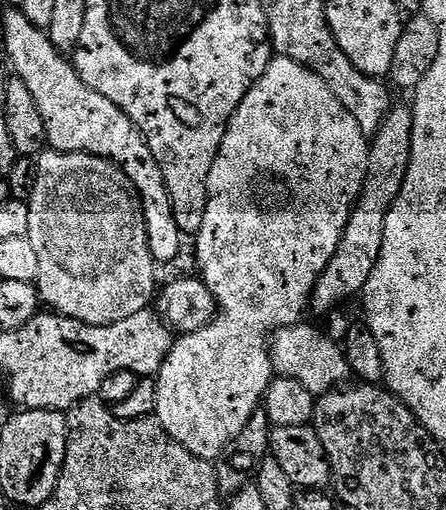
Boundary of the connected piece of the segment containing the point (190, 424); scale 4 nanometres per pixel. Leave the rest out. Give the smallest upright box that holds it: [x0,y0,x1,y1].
[154,57,370,460]

